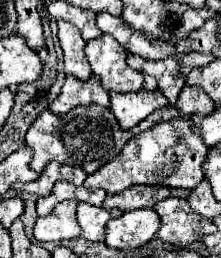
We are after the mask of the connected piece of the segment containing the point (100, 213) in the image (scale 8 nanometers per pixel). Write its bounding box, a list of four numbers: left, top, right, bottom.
[77,202,113,242]

